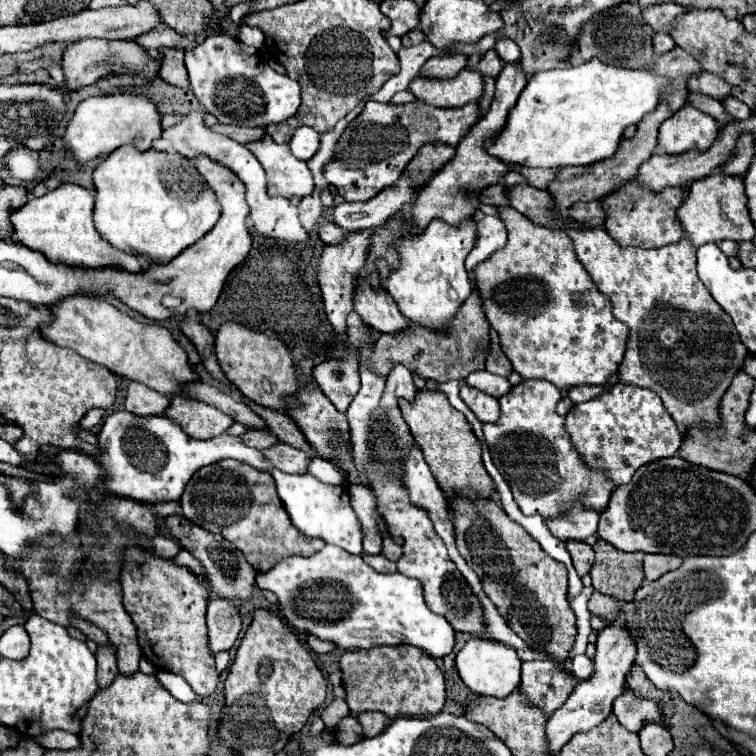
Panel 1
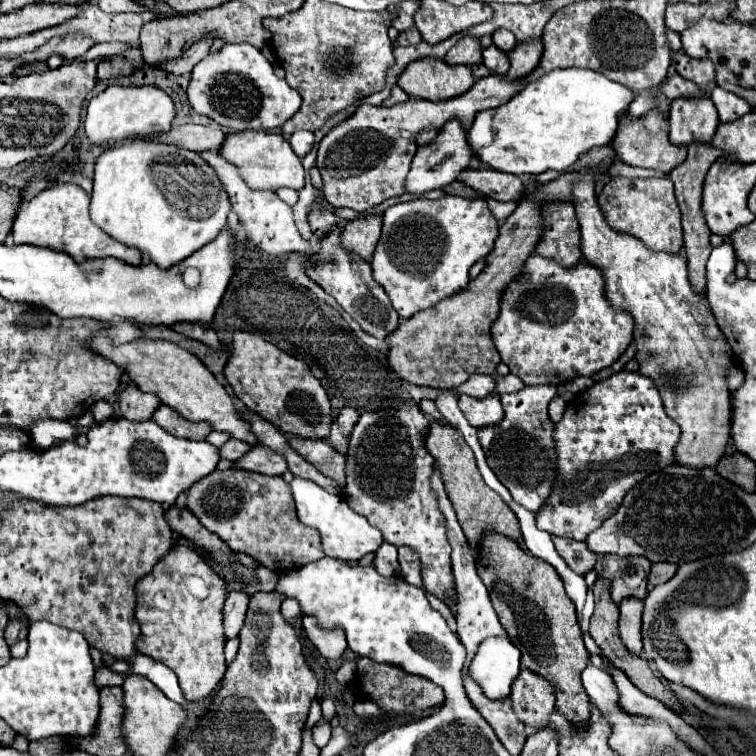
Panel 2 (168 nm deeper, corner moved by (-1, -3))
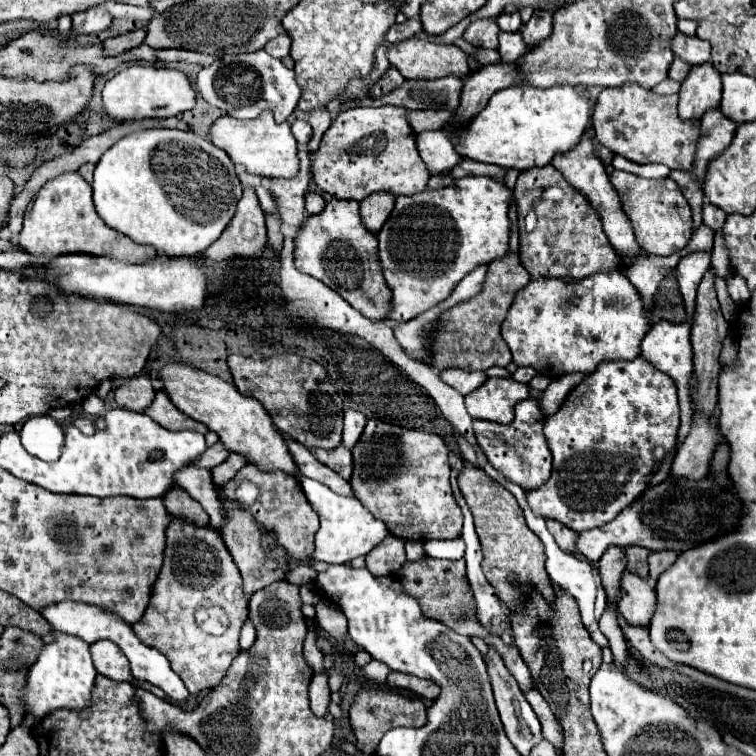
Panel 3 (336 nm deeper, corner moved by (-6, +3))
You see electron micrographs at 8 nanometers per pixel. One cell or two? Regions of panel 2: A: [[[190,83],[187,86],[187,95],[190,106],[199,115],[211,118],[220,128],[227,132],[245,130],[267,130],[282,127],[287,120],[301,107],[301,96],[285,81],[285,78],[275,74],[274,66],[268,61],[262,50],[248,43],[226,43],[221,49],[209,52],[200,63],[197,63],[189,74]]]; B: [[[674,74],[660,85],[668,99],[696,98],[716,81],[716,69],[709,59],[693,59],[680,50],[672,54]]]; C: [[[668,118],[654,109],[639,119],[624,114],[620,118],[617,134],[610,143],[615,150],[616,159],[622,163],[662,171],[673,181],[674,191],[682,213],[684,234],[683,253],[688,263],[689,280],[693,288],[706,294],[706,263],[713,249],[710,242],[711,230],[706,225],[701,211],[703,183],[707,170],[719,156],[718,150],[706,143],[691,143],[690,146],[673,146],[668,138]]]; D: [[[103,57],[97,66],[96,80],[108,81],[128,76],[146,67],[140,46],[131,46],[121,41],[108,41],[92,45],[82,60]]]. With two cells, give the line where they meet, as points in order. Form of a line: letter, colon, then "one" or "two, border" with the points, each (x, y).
A: one
B: two, border (674, 72), (694, 82), (702, 91)
C: two, border (688, 146), (684, 159), (667, 174)
D: two, border (132, 47), (119, 54), (103, 58)

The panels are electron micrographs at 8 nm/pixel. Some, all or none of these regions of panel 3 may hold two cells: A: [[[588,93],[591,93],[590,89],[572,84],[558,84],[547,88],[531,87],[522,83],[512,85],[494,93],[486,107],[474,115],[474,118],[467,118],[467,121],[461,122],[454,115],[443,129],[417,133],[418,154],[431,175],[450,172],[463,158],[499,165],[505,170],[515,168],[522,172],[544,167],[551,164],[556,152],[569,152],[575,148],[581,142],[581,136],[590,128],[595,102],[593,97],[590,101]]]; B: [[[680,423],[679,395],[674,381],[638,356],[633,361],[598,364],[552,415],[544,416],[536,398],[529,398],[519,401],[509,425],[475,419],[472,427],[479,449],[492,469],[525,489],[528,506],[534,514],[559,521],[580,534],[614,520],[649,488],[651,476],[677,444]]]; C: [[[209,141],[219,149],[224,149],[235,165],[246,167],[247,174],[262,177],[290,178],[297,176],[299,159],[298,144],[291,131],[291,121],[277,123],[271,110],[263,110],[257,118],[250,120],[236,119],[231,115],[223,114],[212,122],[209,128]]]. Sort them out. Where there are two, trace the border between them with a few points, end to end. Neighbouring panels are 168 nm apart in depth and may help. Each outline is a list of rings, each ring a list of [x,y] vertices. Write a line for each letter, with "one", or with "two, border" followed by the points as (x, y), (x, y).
A: two, border (446, 127), (452, 131), (454, 149), (463, 157)
B: two, border (545, 416), (542, 432), (552, 457), (551, 471), (542, 484), (525, 490)
C: one

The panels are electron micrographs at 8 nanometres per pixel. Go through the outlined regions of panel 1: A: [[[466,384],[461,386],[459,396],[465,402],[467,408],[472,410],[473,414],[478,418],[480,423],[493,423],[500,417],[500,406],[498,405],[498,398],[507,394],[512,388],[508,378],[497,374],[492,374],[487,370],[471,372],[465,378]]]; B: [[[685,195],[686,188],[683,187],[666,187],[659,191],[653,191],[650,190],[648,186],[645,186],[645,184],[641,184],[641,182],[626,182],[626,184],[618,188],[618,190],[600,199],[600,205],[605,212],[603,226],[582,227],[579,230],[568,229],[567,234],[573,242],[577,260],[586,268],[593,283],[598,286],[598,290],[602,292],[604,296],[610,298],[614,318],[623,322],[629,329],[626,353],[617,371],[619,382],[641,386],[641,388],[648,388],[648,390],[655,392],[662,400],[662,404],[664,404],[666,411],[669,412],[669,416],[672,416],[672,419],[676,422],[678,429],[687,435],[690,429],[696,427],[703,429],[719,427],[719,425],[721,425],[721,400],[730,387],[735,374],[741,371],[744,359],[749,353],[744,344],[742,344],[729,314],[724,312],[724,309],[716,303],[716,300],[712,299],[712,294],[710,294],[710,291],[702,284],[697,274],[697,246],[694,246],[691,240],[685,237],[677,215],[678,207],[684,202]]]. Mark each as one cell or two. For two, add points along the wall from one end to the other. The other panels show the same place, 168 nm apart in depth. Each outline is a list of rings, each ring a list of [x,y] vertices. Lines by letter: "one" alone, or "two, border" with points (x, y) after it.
A: two, border (465, 384), (480, 389), (497, 399)
B: two, border (603, 226), (621, 245), (658, 248), (674, 243), (682, 236), (684, 237)

